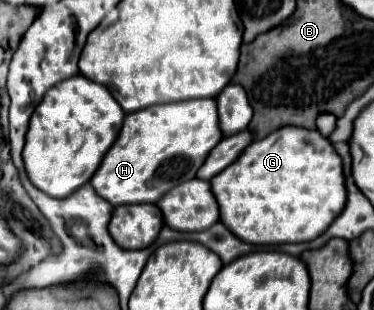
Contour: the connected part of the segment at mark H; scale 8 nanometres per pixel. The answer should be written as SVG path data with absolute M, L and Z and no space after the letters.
M198 98L198 100L182 100L182 102L170 102L170 104L156 104L138 112L130 112L124 118L124 126L120 130L118 140L108 150L108 154L102 160L102 166L96 170L90 184L94 190L108 200L112 206L122 204L142 204L152 202L156 204L168 190L178 186L180 182L192 180L212 148L224 138L220 130L218 120L218 106L212 98Z

